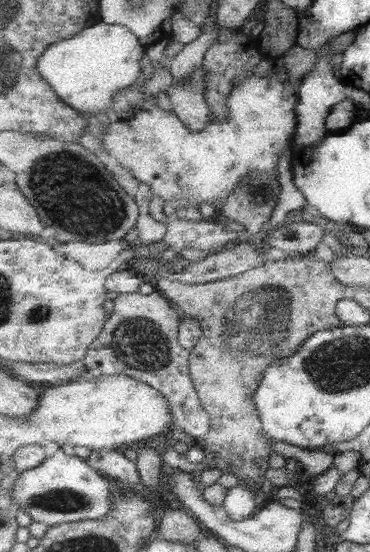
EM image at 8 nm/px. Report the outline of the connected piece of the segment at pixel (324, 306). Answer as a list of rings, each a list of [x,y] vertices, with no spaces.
[[[300,254],[286,259],[273,256],[265,264],[239,276],[207,284],[187,284],[177,276],[159,277],[156,280],[159,293],[167,297],[182,316],[193,316],[200,322],[203,338],[192,351],[190,372],[201,404],[212,417],[212,427],[204,436],[205,445],[215,458],[229,463],[227,473],[238,476],[239,486],[247,487],[247,483],[254,483],[261,487],[265,482],[265,472],[270,468],[269,454],[274,452],[271,438],[263,429],[261,413],[253,401],[256,388],[264,379],[264,370],[277,360],[295,356],[301,350],[301,344],[305,344],[316,332],[341,326],[338,303],[351,297],[353,290],[343,284],[330,268],[332,266],[327,261],[317,260],[311,254],[303,254],[303,257]]]

